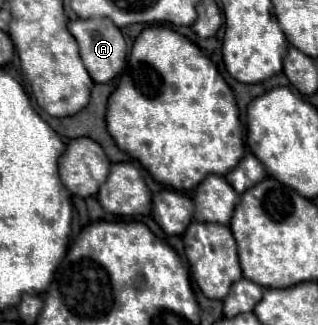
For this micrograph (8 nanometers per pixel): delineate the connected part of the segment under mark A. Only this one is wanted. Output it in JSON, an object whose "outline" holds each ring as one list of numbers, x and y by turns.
{"outline":[[90,17,90,19,76,19,68,23,70,33,76,37,80,45,80,57,90,73,90,77,96,83,108,83,114,79,126,61,126,41,120,33,120,29,108,19,108,17]]}

